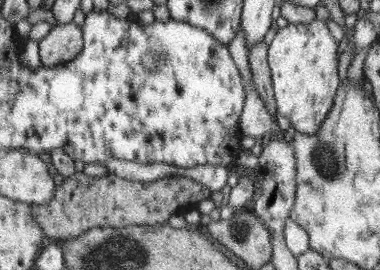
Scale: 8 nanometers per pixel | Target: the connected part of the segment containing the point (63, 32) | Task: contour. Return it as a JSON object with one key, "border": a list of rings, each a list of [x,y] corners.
{"border":[[[74,22],[56,25],[38,42],[40,61],[46,67],[68,63],[84,48],[83,28]]]}

